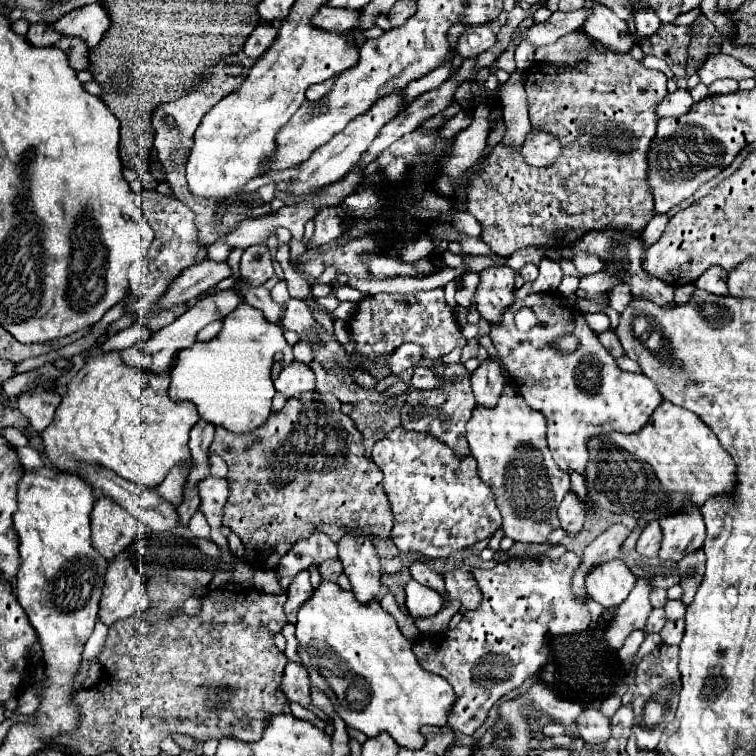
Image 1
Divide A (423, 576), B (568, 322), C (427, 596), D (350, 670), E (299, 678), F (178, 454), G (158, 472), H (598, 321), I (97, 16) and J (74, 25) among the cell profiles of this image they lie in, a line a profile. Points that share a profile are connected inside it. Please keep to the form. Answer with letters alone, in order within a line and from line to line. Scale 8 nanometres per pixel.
A
B
C
D
E
F G
H
I J

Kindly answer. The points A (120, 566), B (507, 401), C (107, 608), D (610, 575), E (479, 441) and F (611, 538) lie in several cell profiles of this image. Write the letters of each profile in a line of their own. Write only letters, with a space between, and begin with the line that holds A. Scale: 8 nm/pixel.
A C
B E
D
F

